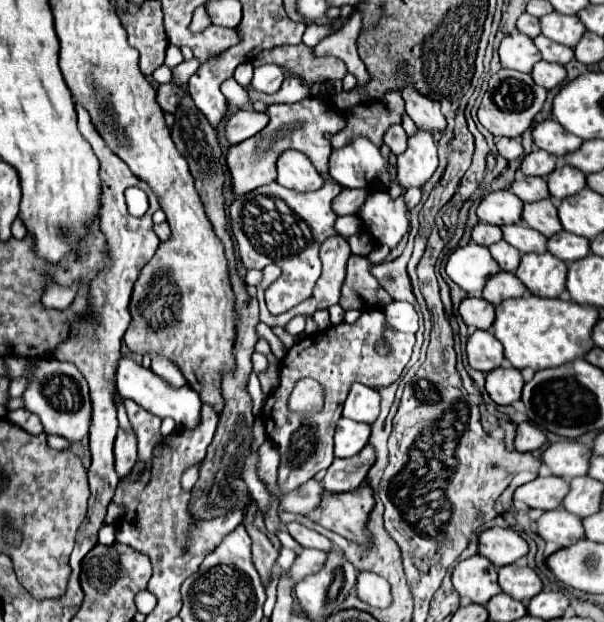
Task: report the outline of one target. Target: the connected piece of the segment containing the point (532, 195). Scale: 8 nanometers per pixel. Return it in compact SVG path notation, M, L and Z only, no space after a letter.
M519 176L511 190L523 200L523 202L539 202L549 198L549 190L547 190L547 182L545 178L529 178L529 176Z

